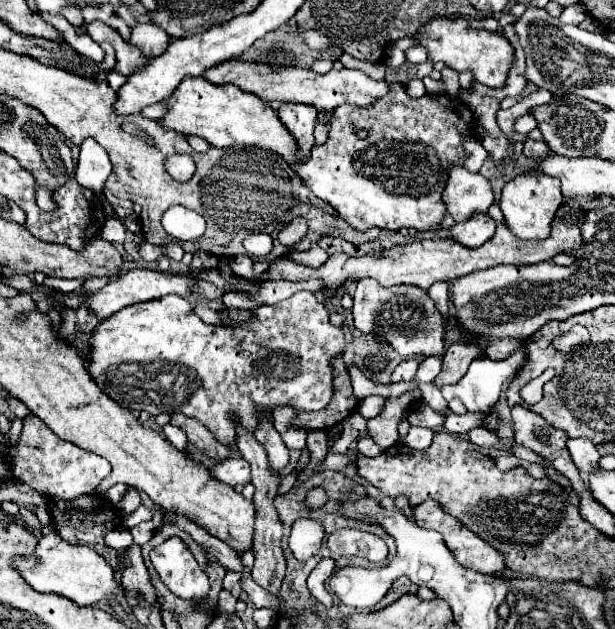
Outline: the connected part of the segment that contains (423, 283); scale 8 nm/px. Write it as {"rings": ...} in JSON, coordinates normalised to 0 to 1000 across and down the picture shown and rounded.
{"rings":[[[802,324],[793,332],[793,342],[807,351],[807,369],[803,377],[780,390],[780,393],[754,393],[751,386],[738,383],[738,380],[686,380],[686,383],[670,383],[660,390],[637,390],[631,396],[621,396],[615,409],[608,405],[592,405],[592,409],[566,409],[563,402],[543,402],[537,405],[537,412],[517,424],[517,428],[504,428],[498,421],[488,421],[481,415],[475,415],[468,405],[465,412],[455,409],[446,418],[439,418],[433,437],[416,440],[416,447],[436,447],[436,444],[462,444],[462,447],[501,447],[501,444],[517,444],[524,447],[524,463],[533,472],[543,472],[563,447],[589,447],[605,440],[608,447],[615,447],[621,456],[637,456],[637,453],[680,453],[686,459],[699,459],[699,453],[719,447],[719,450],[732,450],[745,440],[754,440],[761,434],[780,431],[780,428],[793,428],[803,421],[865,421],[865,418],[878,418],[878,415],[891,415],[907,402],[917,399],[930,399],[940,396],[946,386],[943,377],[943,361],[950,351],[950,335],[937,332],[927,335],[927,326],[914,326],[911,339],[904,339],[904,351],[898,351],[898,377],[891,377],[891,383],[846,383],[842,377],[833,377],[833,367],[820,358],[818,342],[813,329]]]}

